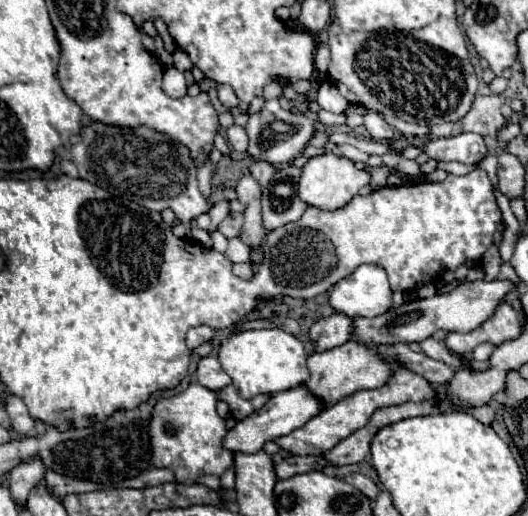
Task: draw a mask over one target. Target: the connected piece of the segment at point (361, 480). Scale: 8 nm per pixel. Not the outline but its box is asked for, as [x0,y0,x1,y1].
[346,472,378,500]

